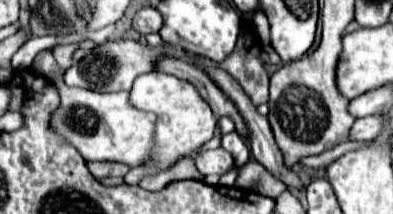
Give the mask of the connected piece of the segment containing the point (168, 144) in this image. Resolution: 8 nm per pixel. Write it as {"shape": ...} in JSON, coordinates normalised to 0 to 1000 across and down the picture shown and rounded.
{"shape":[[[377,336],[377,346],[351,355],[341,374],[341,402],[331,421],[331,467],[346,505],[372,514],[372,523],[392,523],[402,542],[402,570],[397,570],[397,673],[402,673],[397,692],[402,692],[402,710],[397,710],[397,748],[387,748],[382,766],[366,766],[356,785],[336,785],[316,822],[321,860],[351,860],[366,822],[392,813],[397,794],[427,785],[427,766],[438,766],[438,748],[448,748],[458,729],[499,720],[504,692],[545,636],[550,551],[545,551],[529,477],[509,449],[509,430],[478,374],[458,374],[448,355],[412,346],[412,336]]]}

